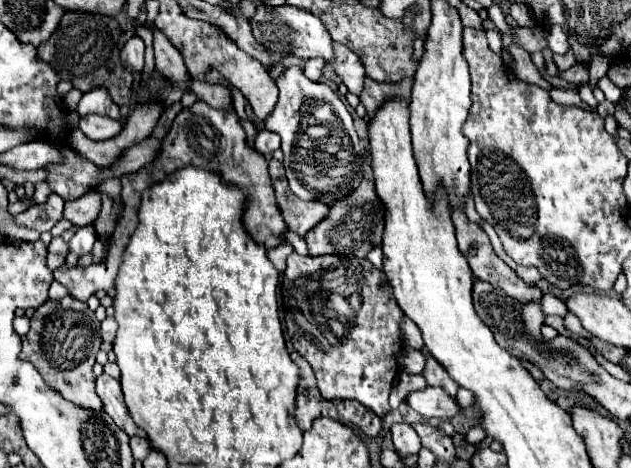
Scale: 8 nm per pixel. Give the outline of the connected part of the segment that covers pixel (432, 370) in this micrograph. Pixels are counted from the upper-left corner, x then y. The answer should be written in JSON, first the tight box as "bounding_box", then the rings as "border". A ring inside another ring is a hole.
{"bounding_box":[423,349,457,397],"border":[[[423,349],[423,353],[427,355],[427,367],[425,367],[425,371],[423,371],[423,377],[427,379],[427,383],[431,385],[431,387],[441,387],[441,389],[445,389],[451,397],[455,397],[455,393],[457,393],[457,383],[455,381],[451,381],[451,377],[447,375],[447,371]]]}

